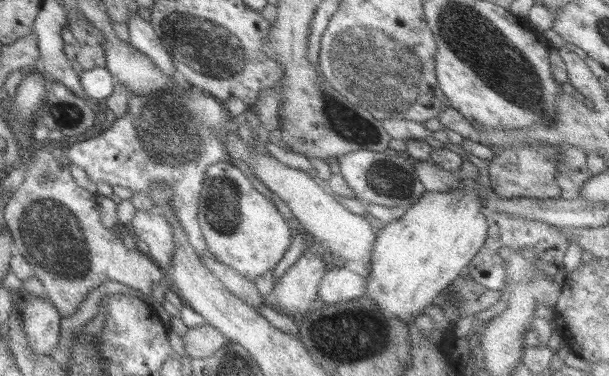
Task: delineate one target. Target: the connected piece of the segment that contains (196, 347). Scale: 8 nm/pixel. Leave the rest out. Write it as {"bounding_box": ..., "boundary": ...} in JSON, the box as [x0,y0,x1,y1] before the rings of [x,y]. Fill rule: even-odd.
{"bounding_box":[181,323,229,359],"boundary":[[[206,323],[198,327],[188,328],[181,340],[189,359],[208,357],[229,342],[227,337],[224,337],[224,335]]]}

